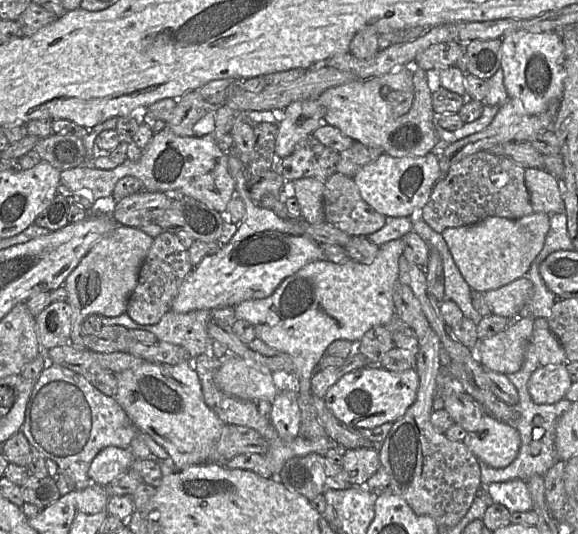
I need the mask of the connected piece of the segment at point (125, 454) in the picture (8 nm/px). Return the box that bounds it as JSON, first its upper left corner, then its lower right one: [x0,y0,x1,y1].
[88,446,136,486]

